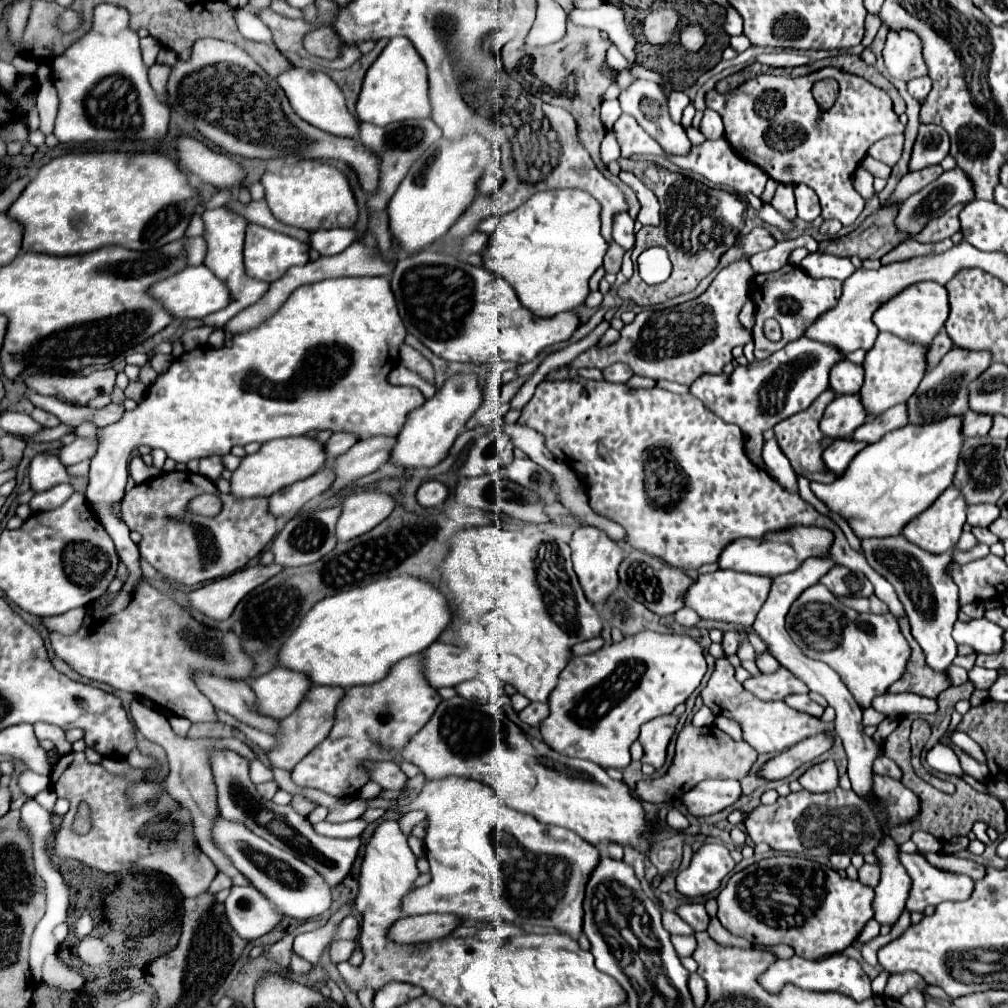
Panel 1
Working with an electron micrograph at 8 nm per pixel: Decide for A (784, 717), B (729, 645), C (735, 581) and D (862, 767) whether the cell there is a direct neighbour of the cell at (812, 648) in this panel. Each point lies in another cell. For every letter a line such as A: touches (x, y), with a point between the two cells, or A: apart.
A: apart
B: apart
C: apart
D: touches (817, 659)

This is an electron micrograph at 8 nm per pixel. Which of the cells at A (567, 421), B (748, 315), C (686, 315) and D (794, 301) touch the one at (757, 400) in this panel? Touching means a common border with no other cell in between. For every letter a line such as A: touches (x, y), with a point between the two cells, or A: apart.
A: touches (730, 423)
B: apart
C: touches (705, 373)
D: touches (784, 346)

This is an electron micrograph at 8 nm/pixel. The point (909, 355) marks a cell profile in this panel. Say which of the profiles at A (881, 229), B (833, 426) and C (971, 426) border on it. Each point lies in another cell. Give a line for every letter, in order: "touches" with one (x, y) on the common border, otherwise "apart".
A: apart
B: touches (862, 405)
C: apart

